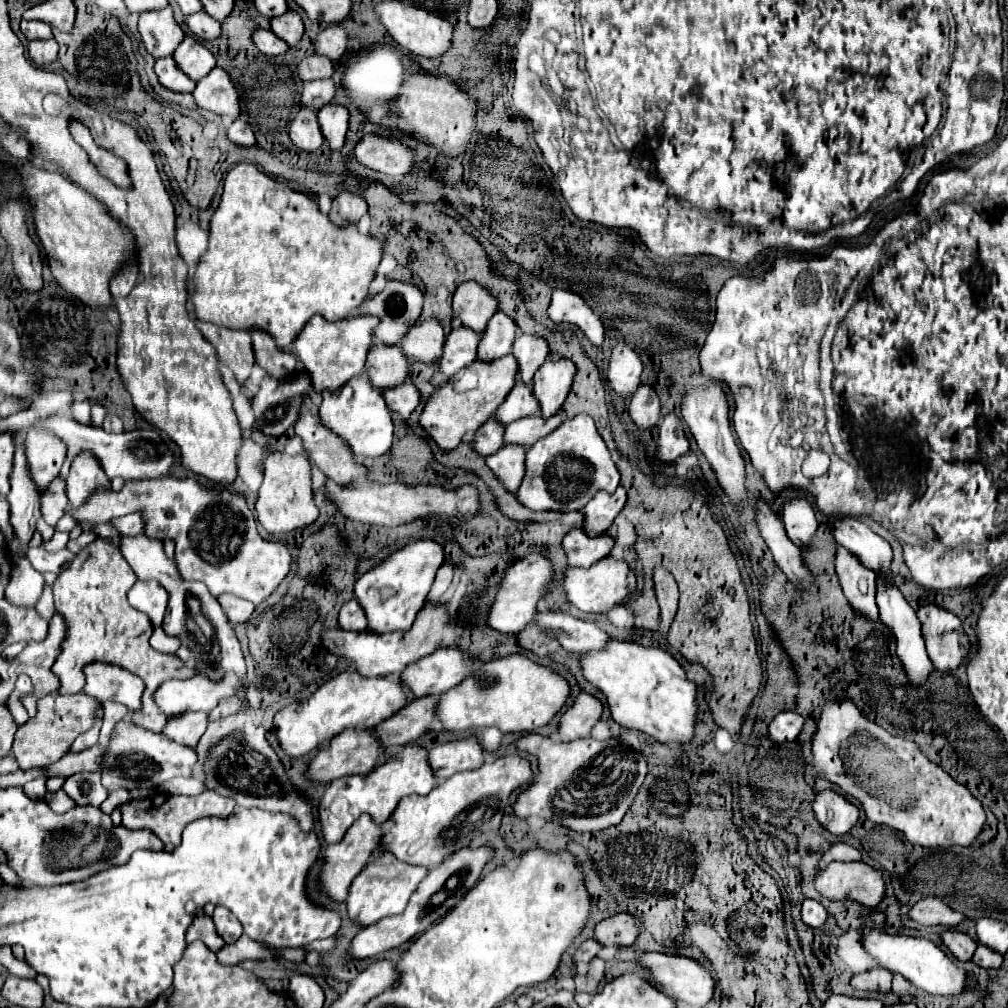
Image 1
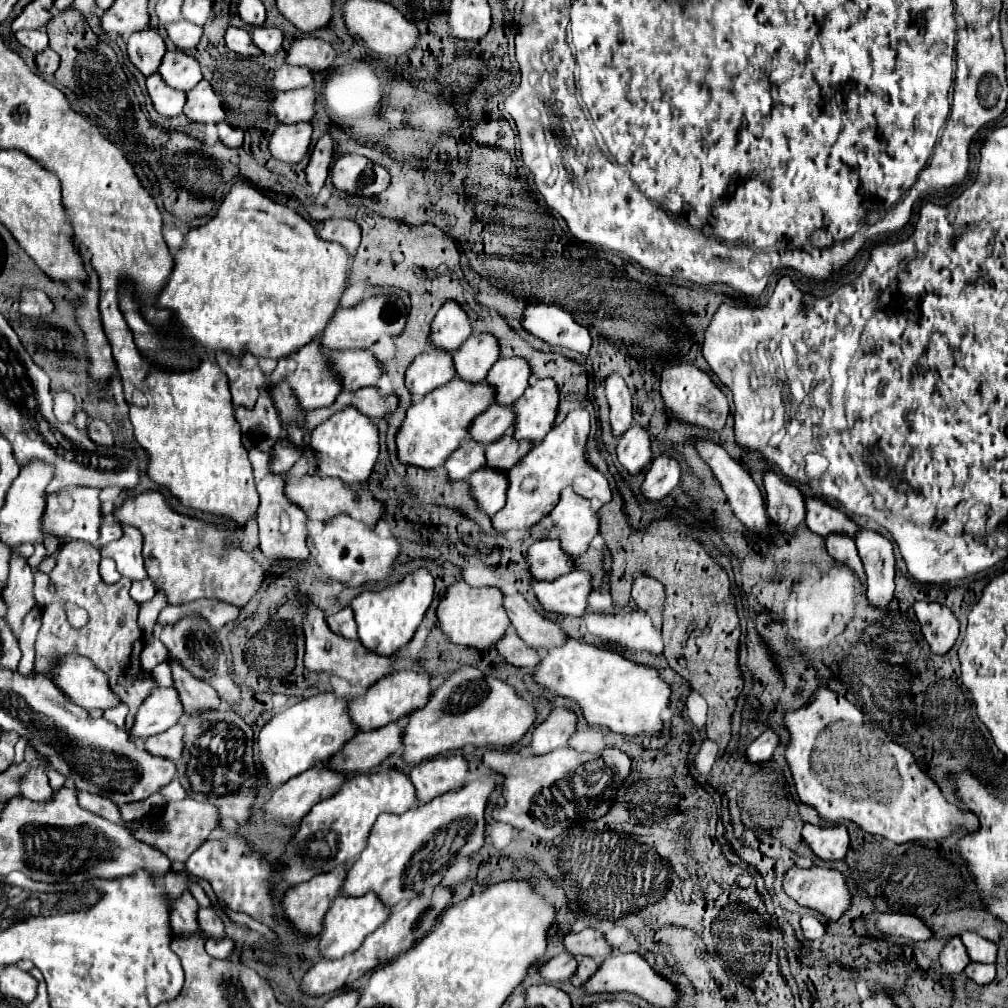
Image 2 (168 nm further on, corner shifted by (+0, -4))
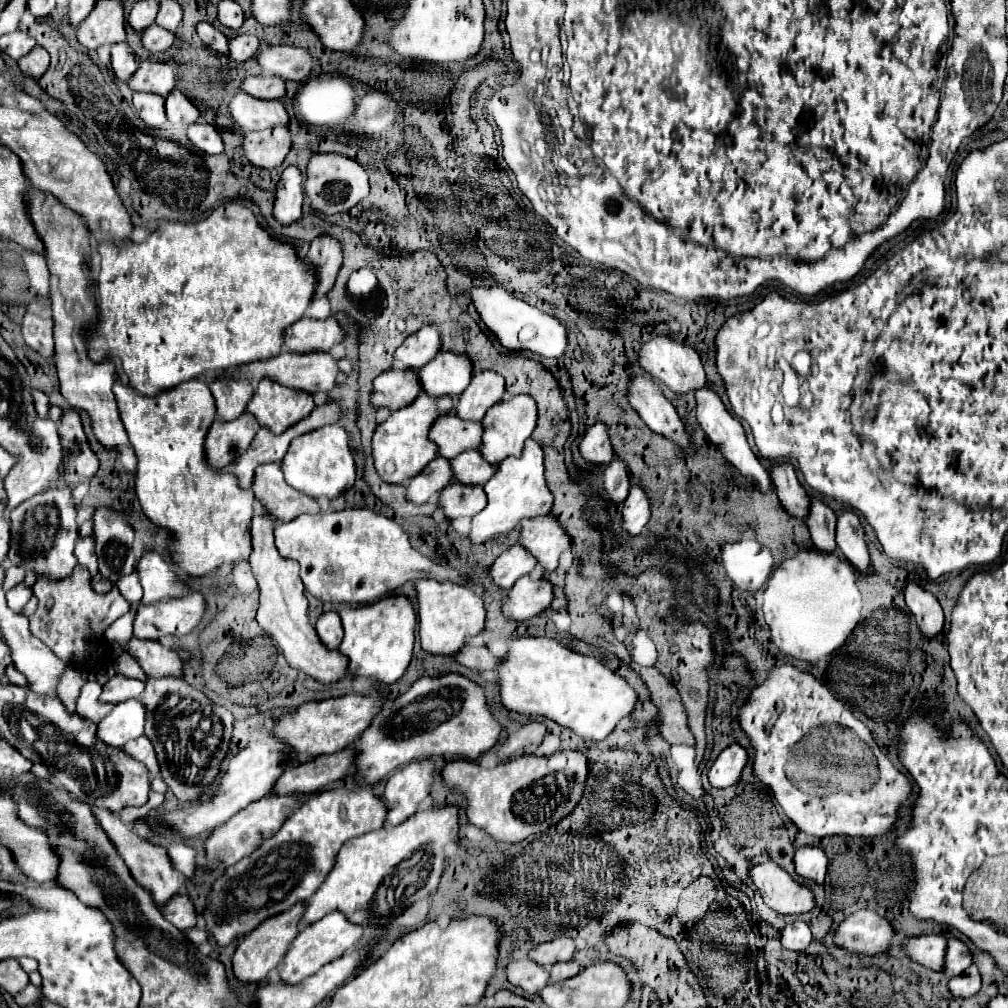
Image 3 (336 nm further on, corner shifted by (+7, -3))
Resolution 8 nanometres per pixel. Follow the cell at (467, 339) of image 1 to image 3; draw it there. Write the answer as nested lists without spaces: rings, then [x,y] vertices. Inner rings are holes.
[[[384,372],[378,378],[374,378],[374,394],[372,404],[374,408],[388,408],[388,410],[400,410],[418,396],[416,388],[416,374],[414,372]]]

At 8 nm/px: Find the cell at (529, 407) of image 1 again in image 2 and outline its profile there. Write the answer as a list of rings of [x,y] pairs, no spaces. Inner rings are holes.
[[[491,405],[485,413],[481,413],[469,427],[469,433],[475,441],[489,445],[497,441],[505,433],[513,431],[515,425],[515,411],[511,405]]]

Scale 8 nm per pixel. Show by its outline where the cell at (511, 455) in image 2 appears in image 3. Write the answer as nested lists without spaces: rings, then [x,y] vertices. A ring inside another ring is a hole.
[[[468,450],[452,458],[450,468],[454,472],[452,478],[464,486],[482,486],[488,482],[488,478],[492,478],[492,472],[496,472],[496,468],[480,460],[480,452],[476,450]]]

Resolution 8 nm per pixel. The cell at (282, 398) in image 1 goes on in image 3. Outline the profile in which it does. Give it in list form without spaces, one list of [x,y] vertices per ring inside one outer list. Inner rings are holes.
[[[244,412],[240,420],[232,420],[228,424],[220,424],[216,420],[206,436],[204,442],[204,452],[206,452],[206,462],[212,468],[222,468],[232,464],[240,452],[246,452],[248,444],[252,442],[252,436],[260,430],[256,420]]]

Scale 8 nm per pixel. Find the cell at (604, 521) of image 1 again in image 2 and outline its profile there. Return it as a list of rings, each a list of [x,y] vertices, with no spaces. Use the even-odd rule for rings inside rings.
[[[563,489],[559,505],[551,511],[557,527],[561,527],[559,539],[563,539],[563,549],[573,557],[587,551],[591,539],[599,533],[599,505],[585,497],[573,493],[573,489]]]

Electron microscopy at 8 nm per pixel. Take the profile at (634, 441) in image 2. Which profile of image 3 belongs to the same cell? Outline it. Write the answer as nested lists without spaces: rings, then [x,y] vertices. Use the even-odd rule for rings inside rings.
[[[614,458],[612,464],[604,470],[604,490],[608,494],[608,500],[614,504],[620,504],[626,500],[630,482],[628,482],[626,464],[620,458]]]

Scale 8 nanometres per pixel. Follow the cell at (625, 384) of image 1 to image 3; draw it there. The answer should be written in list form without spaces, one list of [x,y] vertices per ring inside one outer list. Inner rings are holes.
[[[602,422],[588,428],[588,432],[584,434],[578,448],[580,448],[580,456],[586,460],[586,464],[590,464],[594,468],[606,468],[614,458],[608,430]]]

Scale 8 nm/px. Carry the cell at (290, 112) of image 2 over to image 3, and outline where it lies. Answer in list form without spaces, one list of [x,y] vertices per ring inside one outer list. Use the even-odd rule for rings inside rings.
[[[238,92],[230,100],[230,116],[240,134],[288,124],[288,114],[280,100],[256,100],[246,92]]]

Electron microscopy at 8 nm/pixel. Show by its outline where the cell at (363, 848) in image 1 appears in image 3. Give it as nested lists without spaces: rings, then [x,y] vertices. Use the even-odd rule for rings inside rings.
[[[296,904],[288,912],[268,918],[268,924],[260,924],[260,928],[252,930],[248,936],[244,936],[240,940],[240,944],[232,956],[232,974],[238,982],[244,982],[244,984],[262,982],[268,976],[268,972],[278,968],[280,960],[284,958],[284,952],[288,950],[288,944],[296,938],[300,912],[304,912],[304,904]]]

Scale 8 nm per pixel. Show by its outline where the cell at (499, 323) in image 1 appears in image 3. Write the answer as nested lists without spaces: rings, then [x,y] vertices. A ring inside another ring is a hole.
[[[438,352],[418,372],[420,388],[432,398],[440,396],[460,396],[472,378],[472,362],[468,356],[458,356],[450,352]]]

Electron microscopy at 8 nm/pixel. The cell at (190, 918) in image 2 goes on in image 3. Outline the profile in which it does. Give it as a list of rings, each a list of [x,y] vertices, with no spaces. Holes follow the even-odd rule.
[[[92,808],[92,812],[96,812],[96,816],[98,816],[102,828],[106,830],[108,838],[110,838],[110,840],[114,842],[114,846],[118,848],[118,852],[120,852],[120,856],[124,858],[126,866],[130,868],[134,880],[136,880],[140,886],[144,886],[146,890],[150,890],[152,896],[154,896],[154,900],[156,900],[158,904],[164,904],[164,900],[170,900],[172,896],[176,896],[176,892],[182,892],[182,890],[184,890],[186,876],[180,874],[178,870],[174,870],[172,860],[170,860],[166,848],[162,848],[162,846],[158,846],[158,844],[152,844],[150,840],[140,838],[140,836],[134,834],[116,814],[112,814],[112,812],[108,812],[108,810]]]

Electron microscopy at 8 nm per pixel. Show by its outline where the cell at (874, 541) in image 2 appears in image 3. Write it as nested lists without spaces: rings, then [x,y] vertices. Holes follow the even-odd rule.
[[[840,512],[836,516],[836,544],[842,554],[862,572],[870,572],[870,556],[866,548],[864,528],[854,512]]]

